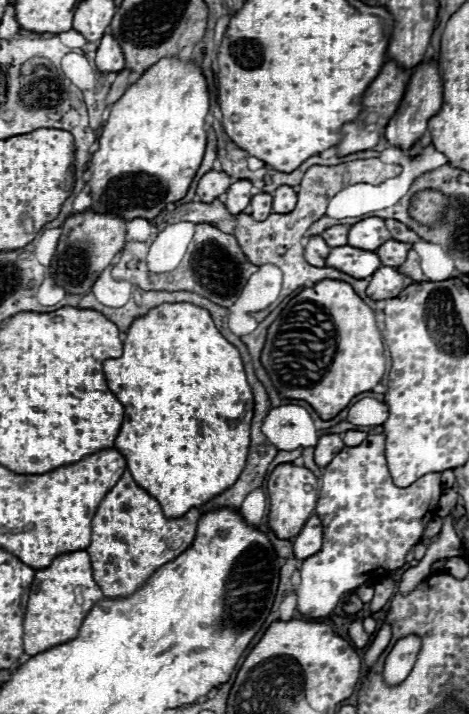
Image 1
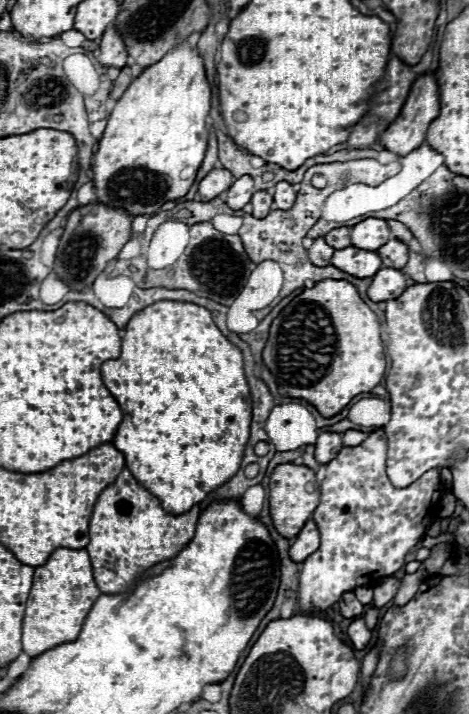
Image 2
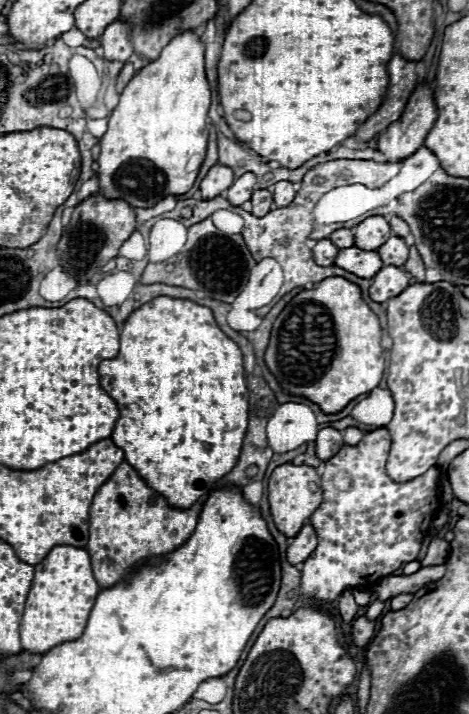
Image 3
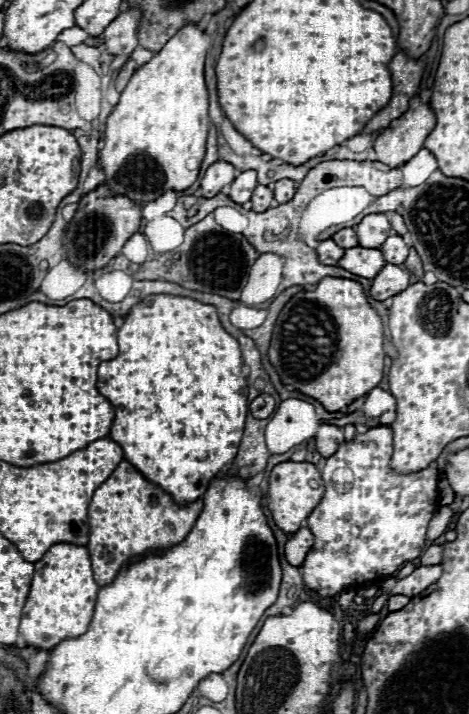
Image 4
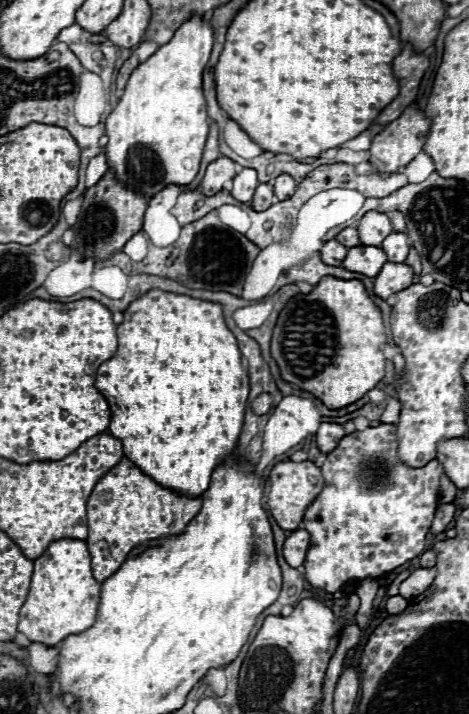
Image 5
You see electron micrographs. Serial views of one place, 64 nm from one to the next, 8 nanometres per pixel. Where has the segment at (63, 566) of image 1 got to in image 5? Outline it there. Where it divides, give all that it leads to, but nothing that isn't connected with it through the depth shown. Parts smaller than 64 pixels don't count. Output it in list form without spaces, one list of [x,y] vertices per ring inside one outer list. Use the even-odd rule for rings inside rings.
[[[56,540],[48,550],[34,560],[34,576],[28,598],[20,608],[18,632],[22,632],[30,642],[56,646],[72,634],[88,630],[98,612],[100,604],[100,584],[92,576],[90,554],[86,542],[82,540]]]

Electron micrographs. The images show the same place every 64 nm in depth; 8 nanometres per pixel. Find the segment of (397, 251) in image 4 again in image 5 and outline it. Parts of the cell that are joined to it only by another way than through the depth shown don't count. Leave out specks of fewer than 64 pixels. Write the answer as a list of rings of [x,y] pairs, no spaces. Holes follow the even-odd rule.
[[[392,232],[384,242],[382,242],[382,248],[388,256],[390,262],[404,262],[406,256],[408,256],[408,250],[410,250],[410,244],[408,244],[408,238],[404,232]]]

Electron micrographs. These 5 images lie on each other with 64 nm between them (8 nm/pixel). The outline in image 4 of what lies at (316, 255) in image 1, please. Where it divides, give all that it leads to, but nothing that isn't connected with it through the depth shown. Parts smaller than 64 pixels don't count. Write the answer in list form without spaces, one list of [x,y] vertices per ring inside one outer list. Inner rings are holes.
[[[322,240],[318,246],[316,246],[316,254],[318,254],[318,260],[326,266],[336,266],[340,256],[344,254],[344,248],[336,246],[334,240]]]

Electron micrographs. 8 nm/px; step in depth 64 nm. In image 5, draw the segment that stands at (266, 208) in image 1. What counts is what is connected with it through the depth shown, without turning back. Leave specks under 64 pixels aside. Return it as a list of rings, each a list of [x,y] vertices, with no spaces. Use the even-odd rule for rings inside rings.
[[[258,184],[254,198],[252,198],[252,208],[262,212],[264,208],[272,206],[272,200],[274,200],[274,188],[268,186],[268,184]]]

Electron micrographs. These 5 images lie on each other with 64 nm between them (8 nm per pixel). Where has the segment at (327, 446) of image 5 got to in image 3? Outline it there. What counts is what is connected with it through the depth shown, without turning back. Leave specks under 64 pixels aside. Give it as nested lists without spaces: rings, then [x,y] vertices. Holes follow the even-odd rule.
[[[324,428],[318,432],[318,438],[316,438],[316,456],[326,462],[330,460],[340,448],[344,446],[344,440],[342,440],[342,432],[340,430],[334,430],[334,428]]]

